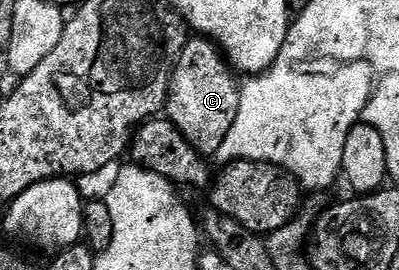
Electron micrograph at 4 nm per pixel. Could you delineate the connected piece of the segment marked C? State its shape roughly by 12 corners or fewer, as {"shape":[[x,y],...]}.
{"shape":[[209,37],[185,43],[165,117],[204,157],[218,154],[240,86]]}

